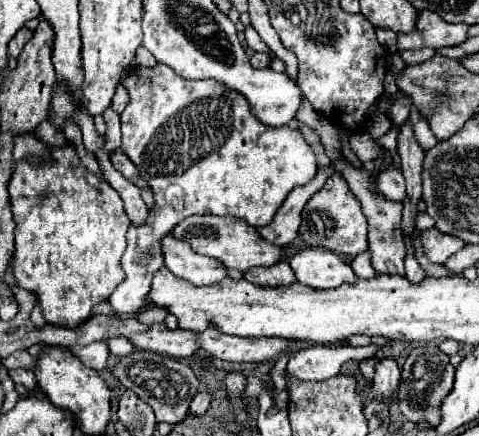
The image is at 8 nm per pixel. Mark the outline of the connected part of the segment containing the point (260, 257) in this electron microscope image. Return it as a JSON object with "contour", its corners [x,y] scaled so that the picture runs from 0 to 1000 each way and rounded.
{"contour":[[[401,493],[401,498],[384,502],[380,511],[372,511],[359,525],[359,534],[363,534],[363,544],[397,557],[409,580],[430,585],[430,589],[447,589],[447,594],[463,599],[463,608],[497,617],[497,622],[518,622],[539,608],[543,612],[576,608],[593,585],[593,567],[559,557],[555,548],[543,544],[543,534],[530,521],[522,521],[514,507],[493,502],[493,498]]]}

